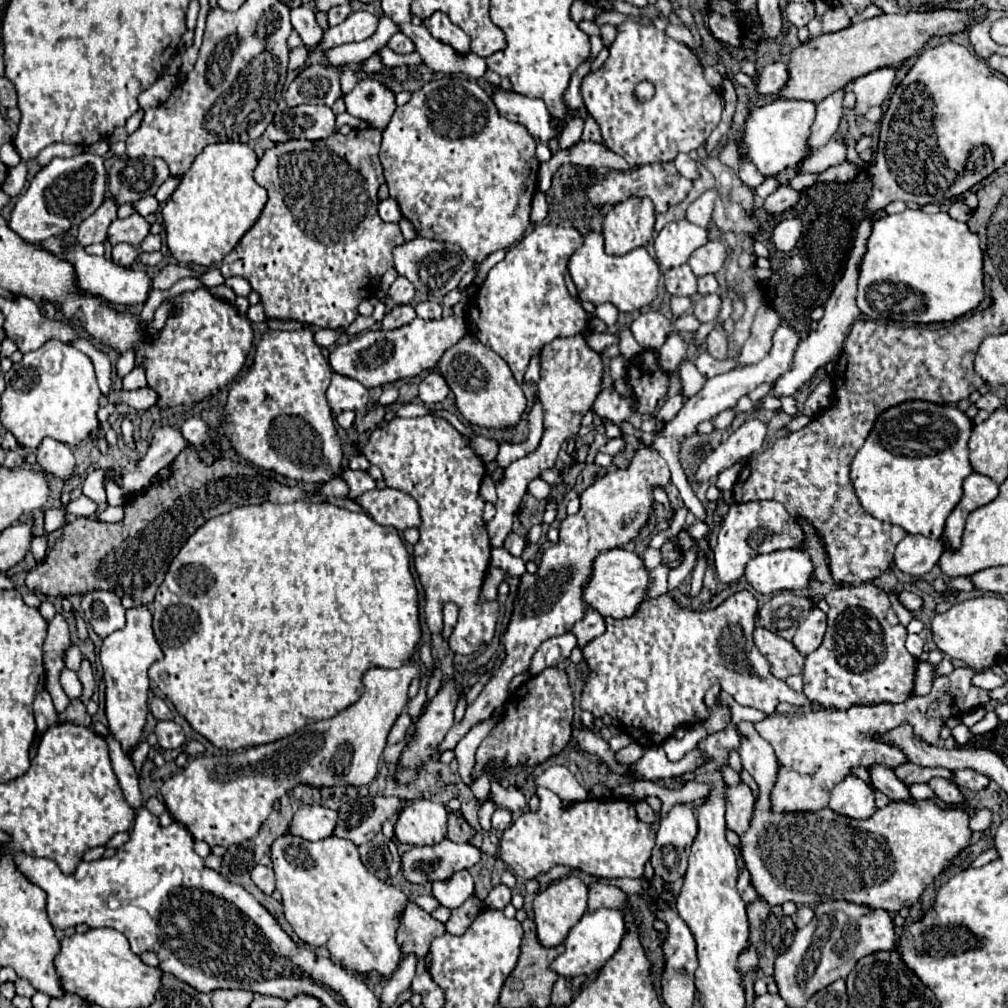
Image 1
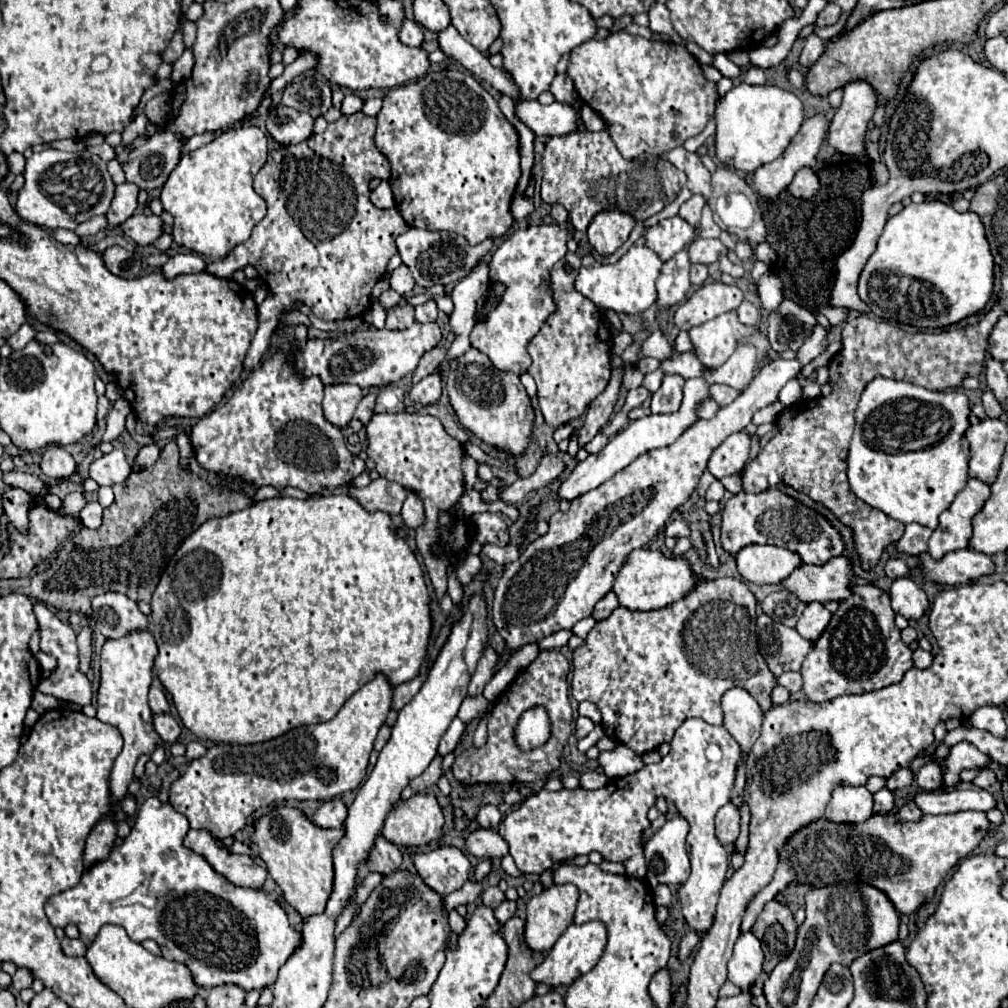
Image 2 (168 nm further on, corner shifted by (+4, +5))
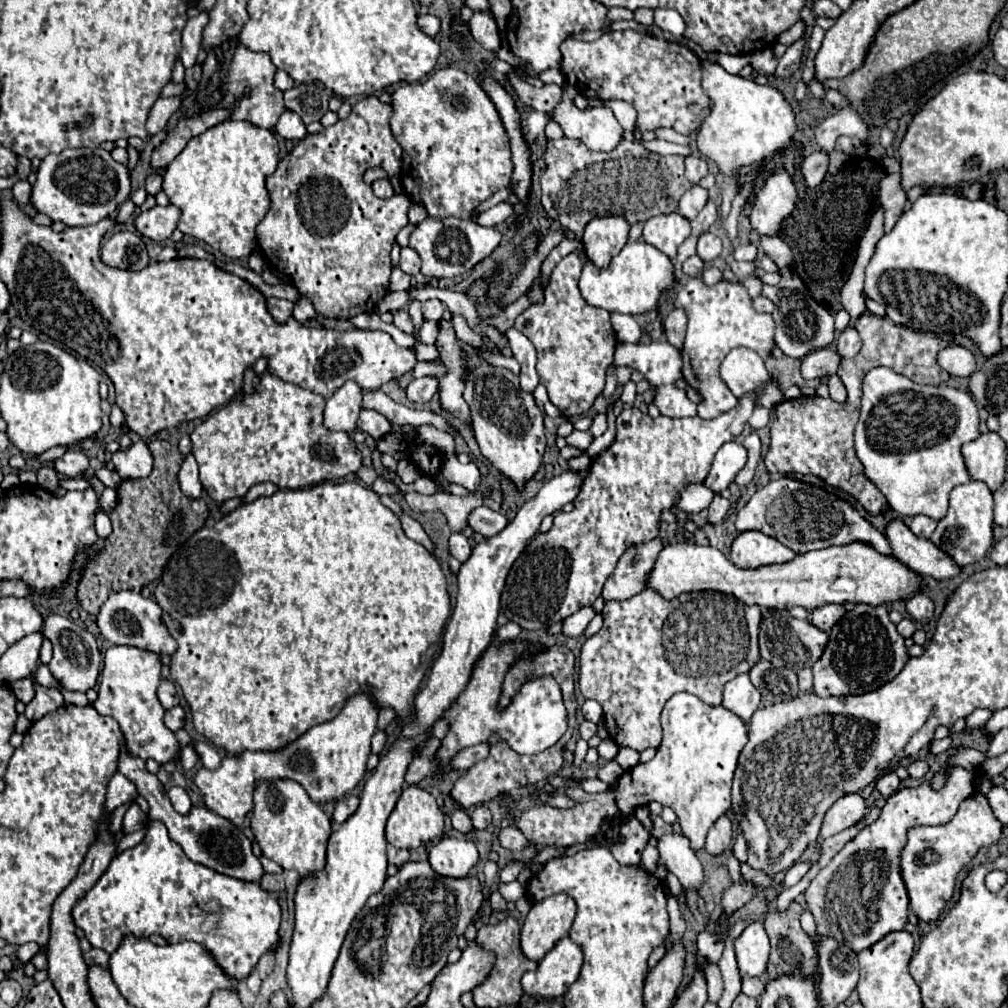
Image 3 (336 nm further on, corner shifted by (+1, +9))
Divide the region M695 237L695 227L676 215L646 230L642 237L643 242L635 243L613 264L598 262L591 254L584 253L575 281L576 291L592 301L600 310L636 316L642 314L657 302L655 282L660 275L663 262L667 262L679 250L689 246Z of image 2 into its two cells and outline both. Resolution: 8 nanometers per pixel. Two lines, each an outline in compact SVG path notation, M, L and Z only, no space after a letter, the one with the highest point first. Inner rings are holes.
M676 215L646 230L642 240L645 246L658 254L662 262L667 262L679 250L689 246L695 237L695 227Z
M642 241L631 246L628 252L613 264L598 262L591 254L584 253L575 281L576 291L592 301L600 310L637 316L657 302L655 282L662 266L663 262L658 254Z

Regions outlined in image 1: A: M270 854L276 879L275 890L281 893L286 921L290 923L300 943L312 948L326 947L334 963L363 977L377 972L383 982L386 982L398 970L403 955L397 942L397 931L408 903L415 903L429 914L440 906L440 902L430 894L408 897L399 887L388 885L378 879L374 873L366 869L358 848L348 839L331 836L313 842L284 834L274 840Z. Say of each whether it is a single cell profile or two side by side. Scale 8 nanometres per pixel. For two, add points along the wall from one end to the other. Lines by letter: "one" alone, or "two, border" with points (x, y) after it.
A: one

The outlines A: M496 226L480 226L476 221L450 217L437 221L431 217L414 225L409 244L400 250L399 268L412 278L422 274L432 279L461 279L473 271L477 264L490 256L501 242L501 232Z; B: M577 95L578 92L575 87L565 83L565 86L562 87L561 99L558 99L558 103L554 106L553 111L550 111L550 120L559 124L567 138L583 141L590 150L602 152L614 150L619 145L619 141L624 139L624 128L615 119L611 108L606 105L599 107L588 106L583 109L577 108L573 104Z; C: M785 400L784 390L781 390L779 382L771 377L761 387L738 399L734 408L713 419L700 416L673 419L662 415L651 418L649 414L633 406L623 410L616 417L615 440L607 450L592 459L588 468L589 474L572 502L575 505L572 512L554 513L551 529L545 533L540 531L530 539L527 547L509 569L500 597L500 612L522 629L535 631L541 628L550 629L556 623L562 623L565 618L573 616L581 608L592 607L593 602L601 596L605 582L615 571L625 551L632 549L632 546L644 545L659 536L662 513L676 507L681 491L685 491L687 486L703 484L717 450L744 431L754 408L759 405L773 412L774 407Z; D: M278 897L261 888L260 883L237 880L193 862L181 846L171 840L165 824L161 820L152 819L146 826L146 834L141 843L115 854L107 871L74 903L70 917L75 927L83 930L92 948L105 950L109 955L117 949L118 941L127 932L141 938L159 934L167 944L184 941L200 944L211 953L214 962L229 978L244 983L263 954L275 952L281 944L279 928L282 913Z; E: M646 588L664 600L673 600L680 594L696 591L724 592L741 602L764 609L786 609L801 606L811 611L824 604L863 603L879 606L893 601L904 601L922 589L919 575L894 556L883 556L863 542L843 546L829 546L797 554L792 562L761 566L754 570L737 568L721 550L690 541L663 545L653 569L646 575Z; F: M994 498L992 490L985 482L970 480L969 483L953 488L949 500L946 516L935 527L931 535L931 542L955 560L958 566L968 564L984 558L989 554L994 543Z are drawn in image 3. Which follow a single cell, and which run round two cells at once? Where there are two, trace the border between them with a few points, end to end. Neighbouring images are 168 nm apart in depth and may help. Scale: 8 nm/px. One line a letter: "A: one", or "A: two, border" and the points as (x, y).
A: two, border (408, 246), (418, 255), (420, 273)
B: one
C: one
D: one
E: one
F: one

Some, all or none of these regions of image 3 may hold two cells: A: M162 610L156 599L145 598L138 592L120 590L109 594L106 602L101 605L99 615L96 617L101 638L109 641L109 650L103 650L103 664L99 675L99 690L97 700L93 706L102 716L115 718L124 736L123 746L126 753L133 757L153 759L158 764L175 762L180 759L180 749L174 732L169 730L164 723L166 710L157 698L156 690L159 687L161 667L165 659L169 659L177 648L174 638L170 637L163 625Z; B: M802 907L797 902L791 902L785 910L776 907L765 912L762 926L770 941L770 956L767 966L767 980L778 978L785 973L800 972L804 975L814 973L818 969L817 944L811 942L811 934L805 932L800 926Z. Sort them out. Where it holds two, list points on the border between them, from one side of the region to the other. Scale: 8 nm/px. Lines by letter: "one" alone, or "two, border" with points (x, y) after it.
A: two, border (109, 644), (134, 645), (154, 651), (163, 658)
B: one

